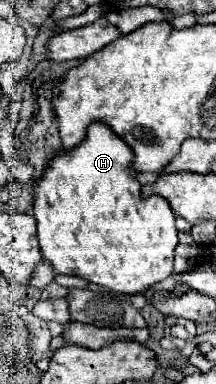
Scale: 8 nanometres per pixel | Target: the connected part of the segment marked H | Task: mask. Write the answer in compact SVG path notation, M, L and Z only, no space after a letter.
M94 122L88 128L86 140L70 152L58 152L44 170L42 180L34 186L34 216L38 220L42 258L56 274L80 276L90 284L104 286L122 296L144 294L174 274L174 248L178 244L172 208L160 196L140 198L140 184L134 178L136 172L128 170L128 162L132 162L132 150L128 150L112 130Z

